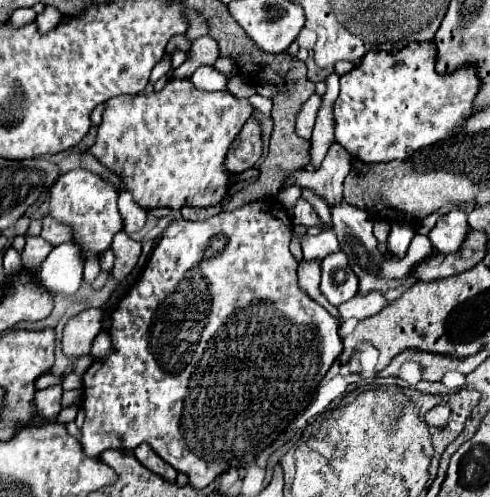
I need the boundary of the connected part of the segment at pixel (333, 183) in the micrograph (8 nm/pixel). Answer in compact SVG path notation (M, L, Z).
M332 143L318 171L312 174L301 174L301 170L294 171L284 177L284 185L292 183L300 187L310 187L328 205L338 203L338 199L342 199L342 181L350 171L350 161L352 157L344 151L344 147L340 143Z

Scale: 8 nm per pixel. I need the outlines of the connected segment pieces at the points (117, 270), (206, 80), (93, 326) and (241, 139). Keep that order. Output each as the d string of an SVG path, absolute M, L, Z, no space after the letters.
M124 231L114 235L112 251L116 255L116 263L114 263L114 269L110 273L112 279L122 281L134 269L134 265L138 263L138 257L140 257L140 249L142 249L142 245L138 241L130 239Z
M202 65L194 71L194 75L190 77L190 83L200 89L200 91L218 91L218 89L226 89L226 77L222 73L218 73L214 67L210 65Z
M86 309L66 323L64 337L62 337L62 349L68 359L90 353L92 339L102 329L100 317L102 317L102 309Z
M248 119L242 131L236 135L226 159L224 167L230 173L248 171L262 155L262 139L260 139L260 125L254 119Z

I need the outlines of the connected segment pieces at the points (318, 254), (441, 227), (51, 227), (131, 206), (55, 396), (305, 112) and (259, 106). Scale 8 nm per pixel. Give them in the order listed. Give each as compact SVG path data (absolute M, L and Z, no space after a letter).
M332 231L328 233L318 233L318 235L308 235L304 241L302 241L302 253L304 253L304 259L318 259L322 261L326 255L330 253L336 253L340 247L338 247L338 239L332 235Z
M452 209L450 213L446 213L428 233L432 247L442 253L448 255L450 251L456 251L462 245L462 239L468 233L468 223L466 223L466 211L462 209Z
M44 217L42 239L46 239L50 245L60 245L60 243L70 241L70 231L66 231L66 227L62 227L62 223L54 223L54 219Z
M128 191L120 193L118 207L120 207L120 215L124 219L124 231L126 233L134 233L134 231L140 231L144 227L148 211L134 201L132 193L128 193Z
M52 385L34 393L34 407L38 416L46 420L54 420L61 411L62 387Z
M314 93L300 109L298 113L298 121L296 121L296 133L304 139L310 139L312 135L312 127L314 127L314 119L316 119L316 113L322 105L322 97L318 93Z
M255 94L249 98L250 103L254 107L255 111L262 112L264 114L271 114L272 110L272 99L263 97L259 94Z

